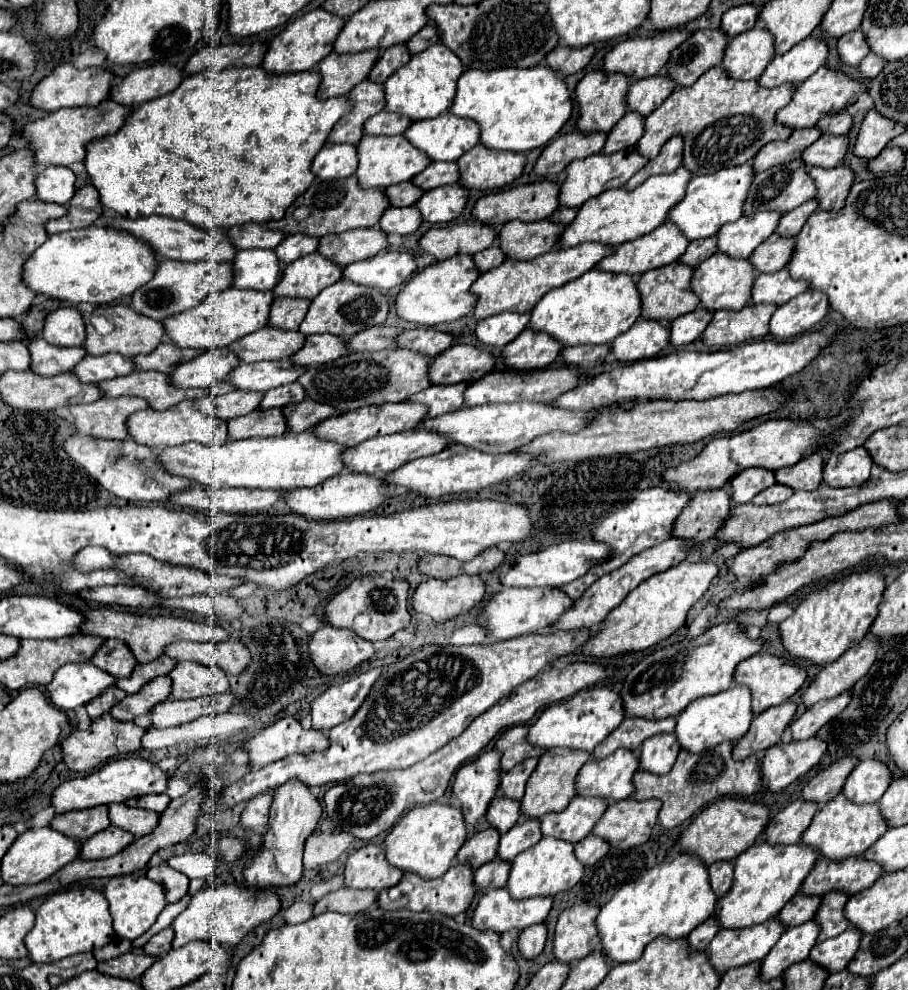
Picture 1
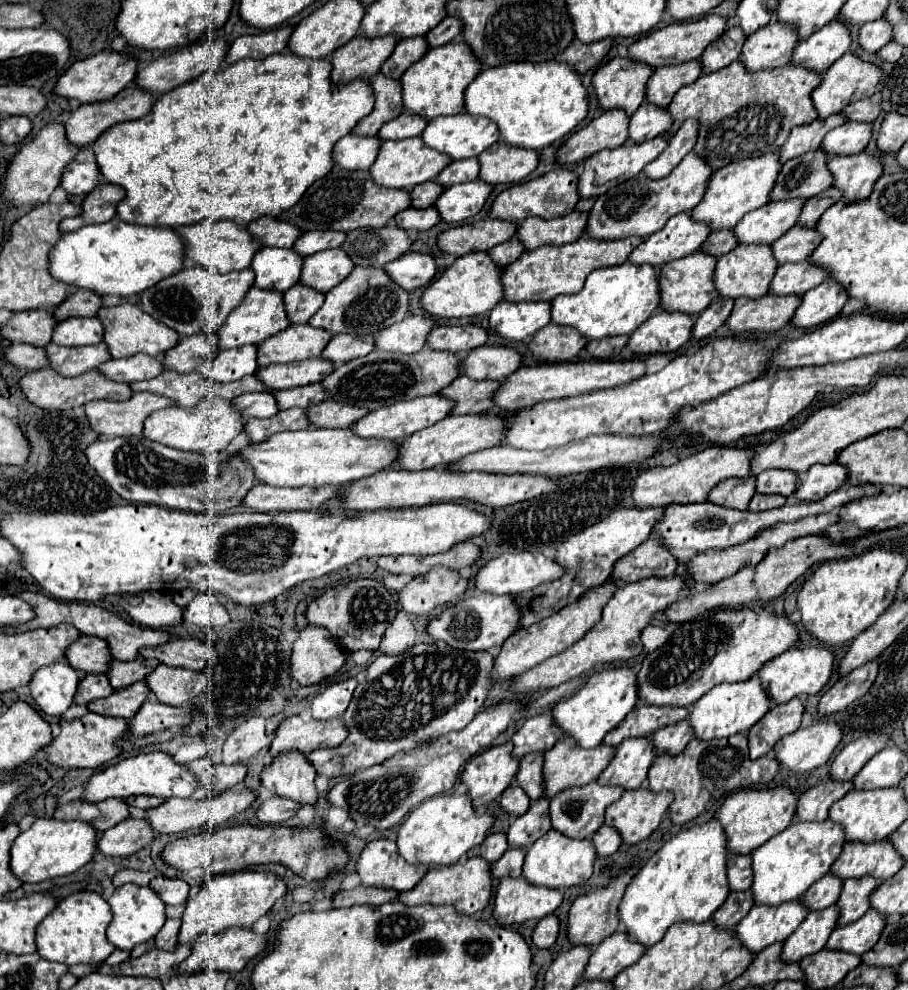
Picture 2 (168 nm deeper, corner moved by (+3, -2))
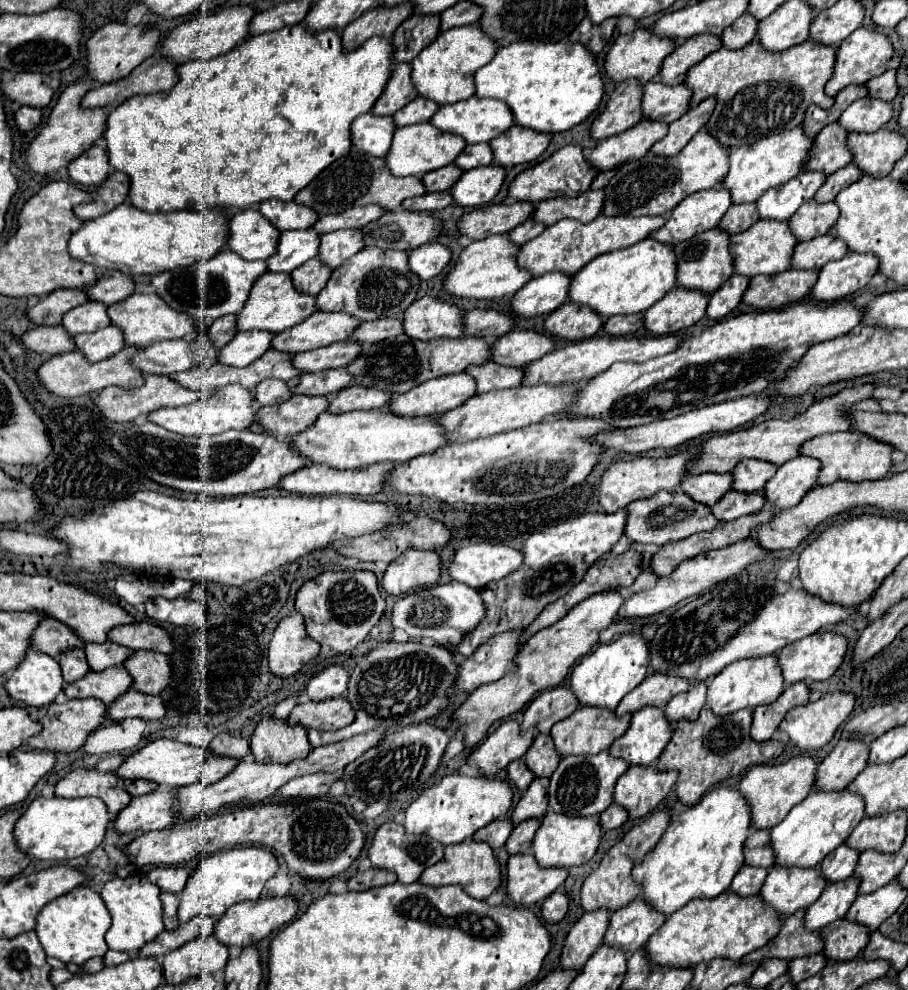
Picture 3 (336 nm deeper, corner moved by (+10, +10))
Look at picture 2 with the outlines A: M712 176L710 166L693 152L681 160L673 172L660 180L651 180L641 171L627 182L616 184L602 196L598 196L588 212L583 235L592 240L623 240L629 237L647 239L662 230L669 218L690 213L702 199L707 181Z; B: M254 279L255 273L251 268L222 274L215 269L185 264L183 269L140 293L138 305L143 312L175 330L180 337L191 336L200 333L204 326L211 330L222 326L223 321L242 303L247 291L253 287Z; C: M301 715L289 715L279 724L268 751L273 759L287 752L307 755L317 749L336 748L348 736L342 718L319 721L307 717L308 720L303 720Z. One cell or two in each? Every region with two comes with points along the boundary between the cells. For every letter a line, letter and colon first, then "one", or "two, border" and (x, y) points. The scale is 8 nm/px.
A: one
B: one
C: one

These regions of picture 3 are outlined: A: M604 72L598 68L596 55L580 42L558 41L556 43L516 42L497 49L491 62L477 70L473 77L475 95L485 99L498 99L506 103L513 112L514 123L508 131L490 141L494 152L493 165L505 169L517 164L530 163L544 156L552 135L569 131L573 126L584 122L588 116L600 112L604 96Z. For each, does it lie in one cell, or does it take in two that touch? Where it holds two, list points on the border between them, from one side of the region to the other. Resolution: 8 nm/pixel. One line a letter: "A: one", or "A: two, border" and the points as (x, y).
A: two, border (514, 123), (533, 130), (551, 135)

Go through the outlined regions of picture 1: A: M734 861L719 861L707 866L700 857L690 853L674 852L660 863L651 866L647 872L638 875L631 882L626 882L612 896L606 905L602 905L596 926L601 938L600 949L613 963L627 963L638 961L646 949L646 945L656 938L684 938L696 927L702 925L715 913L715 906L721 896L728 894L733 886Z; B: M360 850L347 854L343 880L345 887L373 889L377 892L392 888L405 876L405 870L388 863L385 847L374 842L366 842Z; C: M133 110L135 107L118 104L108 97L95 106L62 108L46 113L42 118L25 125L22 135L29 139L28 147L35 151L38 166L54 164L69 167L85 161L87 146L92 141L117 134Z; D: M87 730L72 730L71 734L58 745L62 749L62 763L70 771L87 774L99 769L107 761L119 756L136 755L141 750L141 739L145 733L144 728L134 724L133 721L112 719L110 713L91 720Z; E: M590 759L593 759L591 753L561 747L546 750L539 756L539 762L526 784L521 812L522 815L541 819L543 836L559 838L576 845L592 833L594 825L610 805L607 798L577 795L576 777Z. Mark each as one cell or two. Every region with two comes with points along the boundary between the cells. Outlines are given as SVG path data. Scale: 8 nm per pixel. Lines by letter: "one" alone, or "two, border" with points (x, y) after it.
A: two, border (709, 866), (709, 883), (713, 891), (719, 896)
B: one
C: one
D: one
E: two, border (577, 795), (562, 809), (549, 811), (541, 819)

